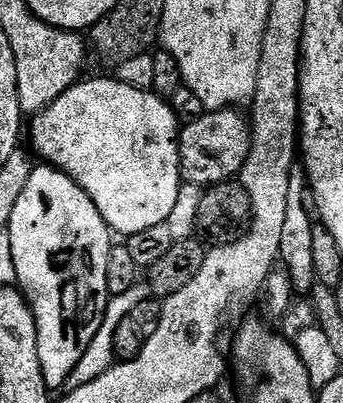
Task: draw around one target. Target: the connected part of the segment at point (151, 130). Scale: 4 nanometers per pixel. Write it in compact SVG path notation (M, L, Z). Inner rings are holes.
M84 79L82 82L74 84L69 90L65 90L65 94L61 94L61 98L57 98L57 102L53 102L48 108L38 113L32 119L35 120L32 124L30 121L29 136L31 132L31 140L35 143L36 150L47 159L44 161L48 165L64 170L68 175L79 180L105 215L108 225L116 233L124 232L128 238L134 238L141 232L148 232L150 228L157 228L160 224L168 223L170 215L173 214L173 208L178 202L180 189L185 184L185 176L181 171L181 123L179 124L178 118L175 117L174 110L167 105L170 103L154 91L146 92L145 89L138 88L135 84L126 84L123 80L86 80Z

